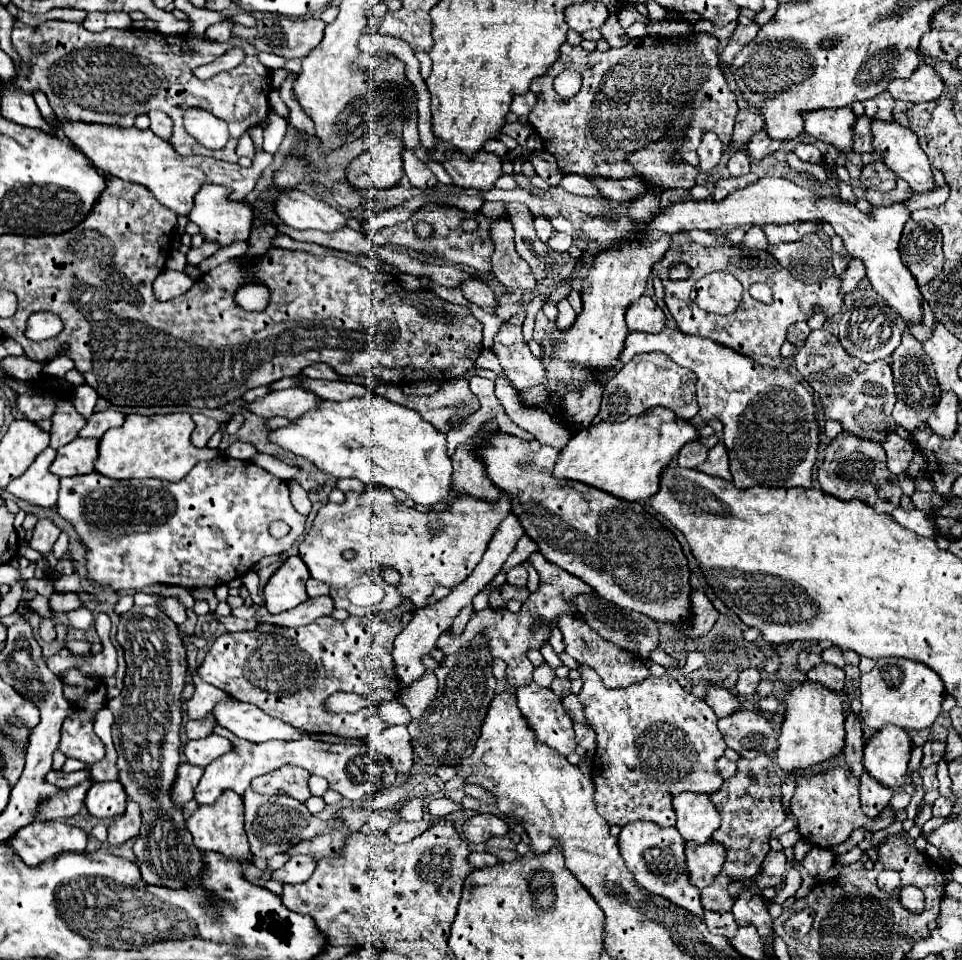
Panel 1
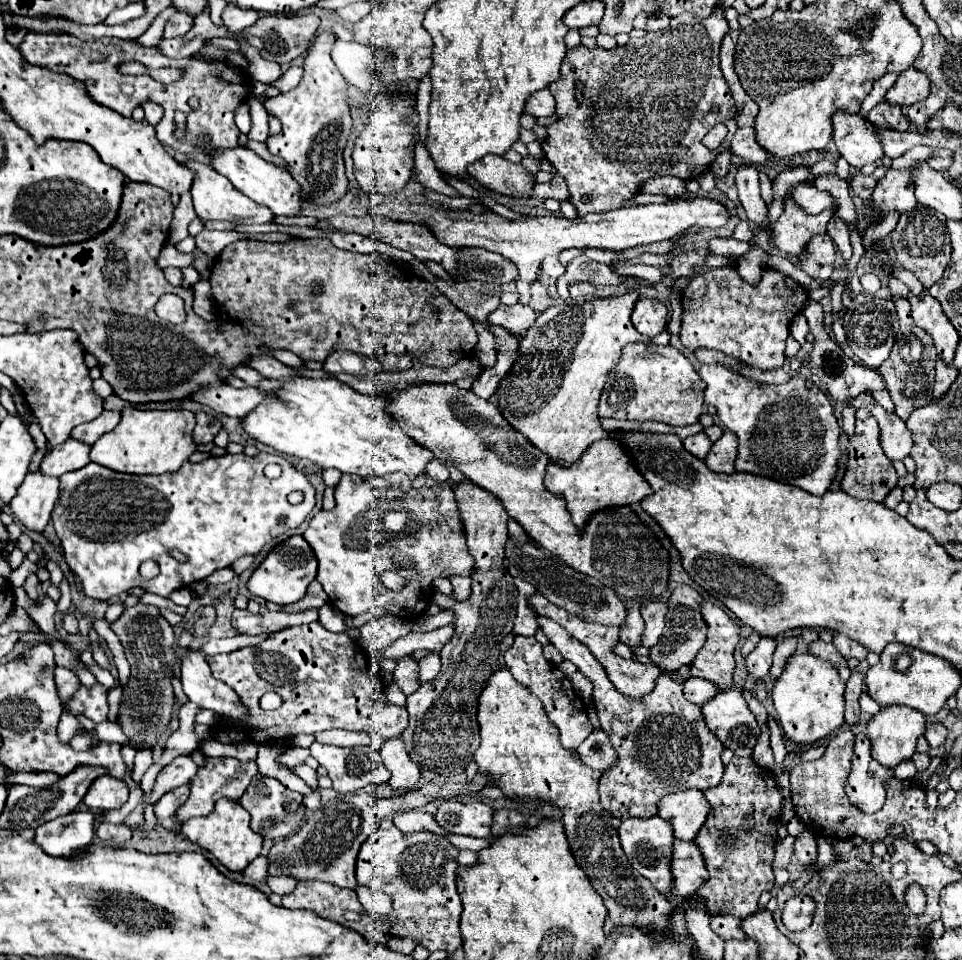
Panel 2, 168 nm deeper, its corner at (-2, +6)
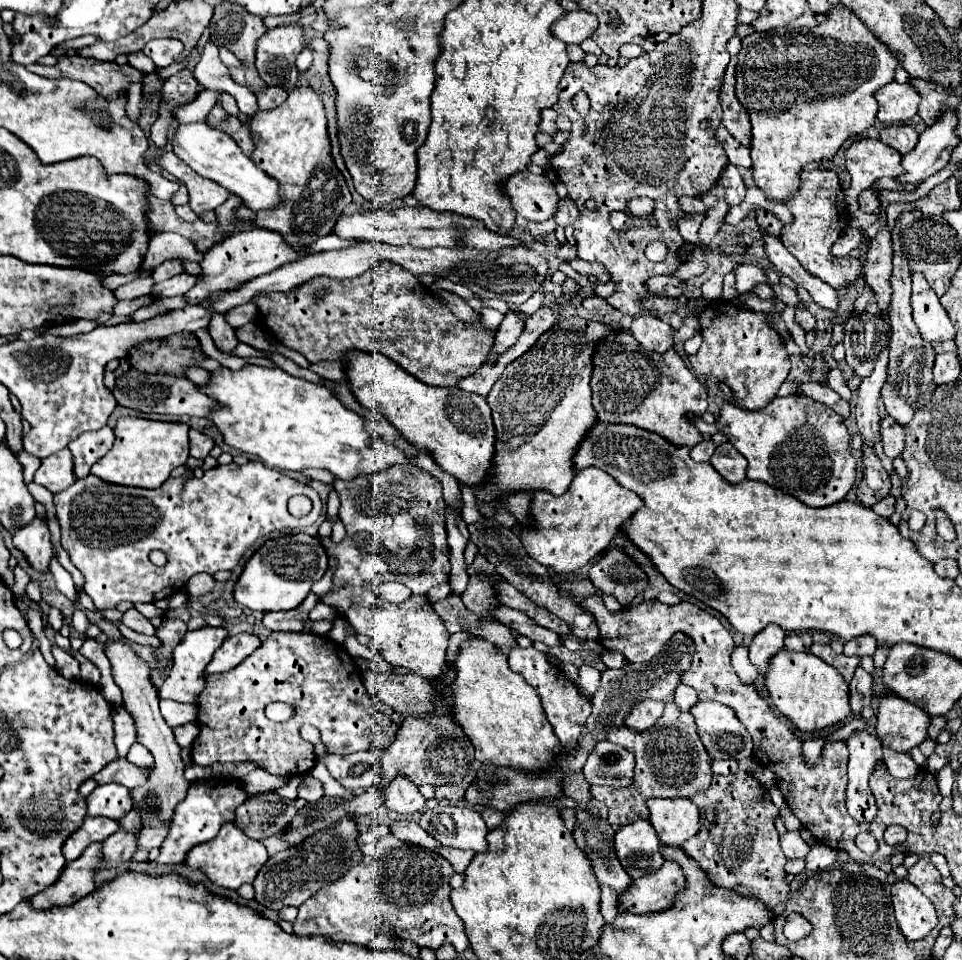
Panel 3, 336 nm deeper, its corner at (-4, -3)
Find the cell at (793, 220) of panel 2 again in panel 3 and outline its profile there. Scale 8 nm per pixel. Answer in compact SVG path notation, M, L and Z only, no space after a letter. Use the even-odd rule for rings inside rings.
M812 169L800 173L800 191L786 201L786 207L792 211L794 221L784 225L780 241L784 247L800 261L800 265L814 277L822 279L834 289L848 287L862 275L862 263L854 257L834 257L830 247L836 243L844 227L848 225L848 209L844 201L844 191L840 187L838 175L828 169Z

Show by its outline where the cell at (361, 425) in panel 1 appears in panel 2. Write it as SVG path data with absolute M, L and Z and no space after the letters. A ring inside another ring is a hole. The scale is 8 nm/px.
M264 378L258 388L270 396L242 418L244 430L254 440L282 454L306 458L322 470L336 468L366 478L404 472L410 480L426 474L426 464L434 460L434 454L410 440L386 412L390 400L356 392L336 378L294 378L290 382Z

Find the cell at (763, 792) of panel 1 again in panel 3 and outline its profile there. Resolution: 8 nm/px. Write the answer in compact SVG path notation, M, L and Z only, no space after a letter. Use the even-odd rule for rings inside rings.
M738 771L734 775L712 775L712 783L704 793L696 793L692 803L700 811L700 829L698 833L684 841L682 849L706 871L708 879L714 885L736 891L744 897L756 897L770 909L778 907L788 899L790 887L786 883L786 857L780 849L778 831L774 827L774 817L778 815L778 807L772 803L770 793L746 771Z

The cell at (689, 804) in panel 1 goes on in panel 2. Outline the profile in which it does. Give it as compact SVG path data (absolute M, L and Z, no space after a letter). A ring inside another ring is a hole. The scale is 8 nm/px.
M700 790L674 792L660 800L658 816L674 826L674 836L678 840L694 840L710 814L710 804Z

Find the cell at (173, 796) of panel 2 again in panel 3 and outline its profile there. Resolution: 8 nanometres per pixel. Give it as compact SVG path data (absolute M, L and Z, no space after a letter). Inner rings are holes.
M158 827L158 829L142 829L140 837L138 837L138 849L132 857L132 861L148 861L148 853L152 847L160 847L164 837L166 837L166 829Z

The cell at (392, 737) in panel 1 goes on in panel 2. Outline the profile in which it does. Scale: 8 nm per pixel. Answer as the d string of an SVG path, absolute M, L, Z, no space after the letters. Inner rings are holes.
M388 738L380 750L384 766L390 770L390 780L388 784L392 788L414 788L418 784L420 778L420 770L418 766L410 760L406 746L402 744L402 740L398 738Z

